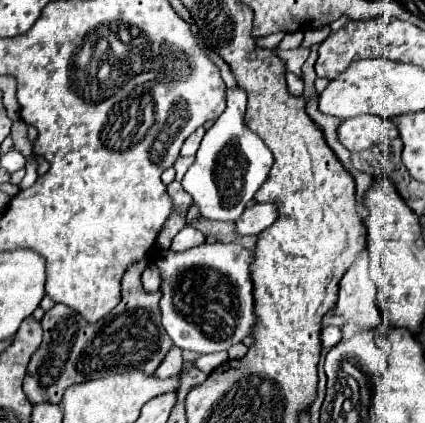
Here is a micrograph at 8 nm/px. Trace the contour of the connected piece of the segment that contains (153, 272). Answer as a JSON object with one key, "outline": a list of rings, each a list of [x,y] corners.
{"outline":[[[150,264],[144,274],[142,274],[142,284],[146,292],[156,292],[160,288],[160,272],[156,268],[156,264]]]}

